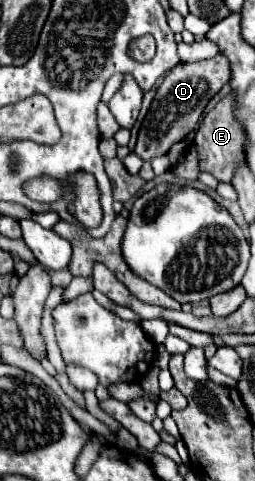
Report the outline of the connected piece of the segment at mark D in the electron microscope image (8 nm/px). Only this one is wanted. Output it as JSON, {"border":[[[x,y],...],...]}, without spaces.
{"border":[[[217,54],[209,60],[199,60],[191,64],[177,64],[169,74],[165,74],[161,86],[157,88],[157,94],[153,98],[153,104],[141,124],[135,154],[141,160],[151,160],[155,156],[167,154],[167,150],[183,140],[191,130],[195,130],[207,102],[231,80],[231,68],[229,60],[223,54]]]}

